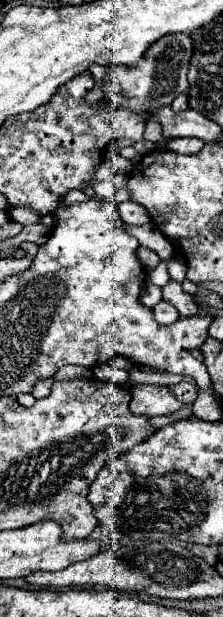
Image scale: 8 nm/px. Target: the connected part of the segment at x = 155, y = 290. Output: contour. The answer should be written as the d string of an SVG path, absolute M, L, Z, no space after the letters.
M146 282L144 288L142 288L142 292L140 292L140 302L142 302L144 306L152 308L152 306L158 304L160 300L162 300L162 290L160 290L156 284Z

